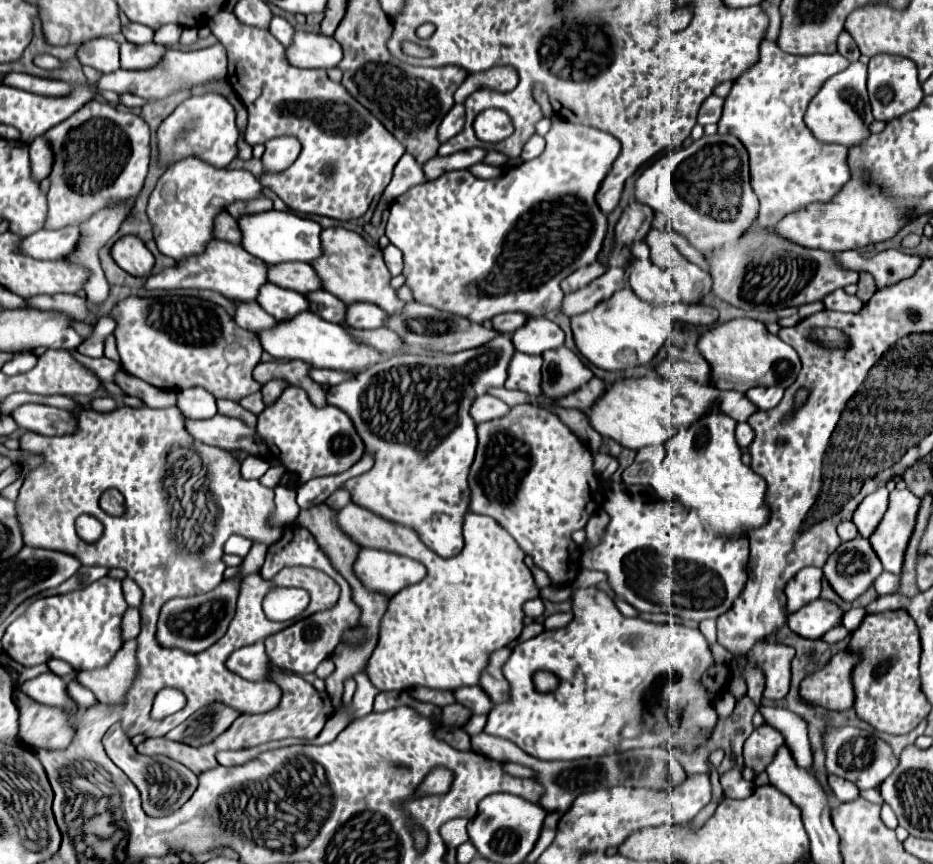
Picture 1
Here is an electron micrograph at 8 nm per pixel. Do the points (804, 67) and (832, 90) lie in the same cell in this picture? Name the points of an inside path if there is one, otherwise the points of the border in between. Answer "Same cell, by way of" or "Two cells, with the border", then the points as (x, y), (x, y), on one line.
Two cells, with the border (841, 144), (826, 144), (816, 140), (812, 131), (806, 126), (804, 116), (811, 99), (820, 91), (824, 82), (828, 78), (842, 73), (851, 63)

